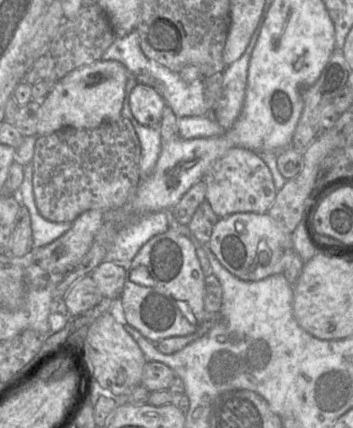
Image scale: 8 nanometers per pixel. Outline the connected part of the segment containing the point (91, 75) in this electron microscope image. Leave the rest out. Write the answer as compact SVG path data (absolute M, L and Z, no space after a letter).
M98 60L76 68L58 80L40 102L37 135L43 136L63 128L94 129L122 116L125 87L129 79L127 68L116 60Z

